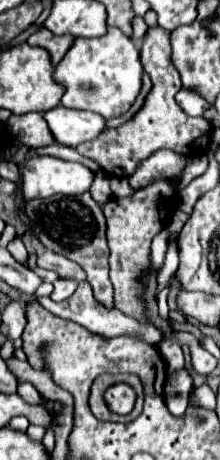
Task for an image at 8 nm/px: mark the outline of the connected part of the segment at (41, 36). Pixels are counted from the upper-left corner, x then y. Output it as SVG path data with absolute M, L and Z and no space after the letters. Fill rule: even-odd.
M42 28L28 38L28 44L46 48L52 56L52 64L56 66L64 58L64 54L70 50L70 46L74 44L74 38L72 36L56 36L56 34L48 32L46 28Z

